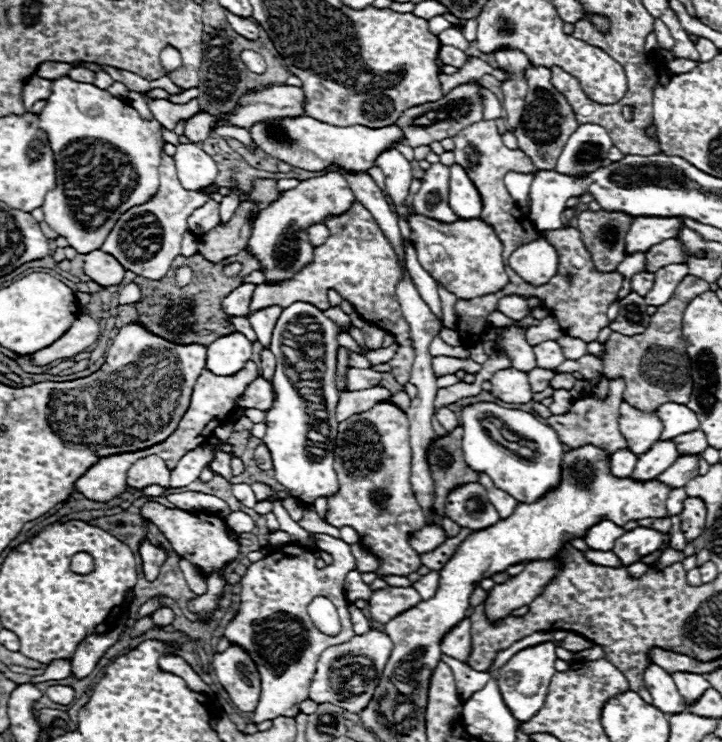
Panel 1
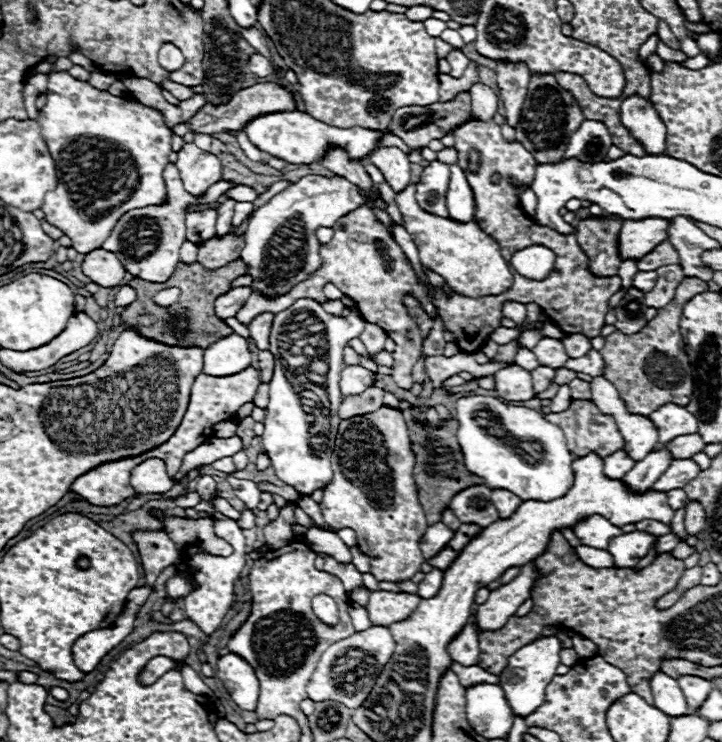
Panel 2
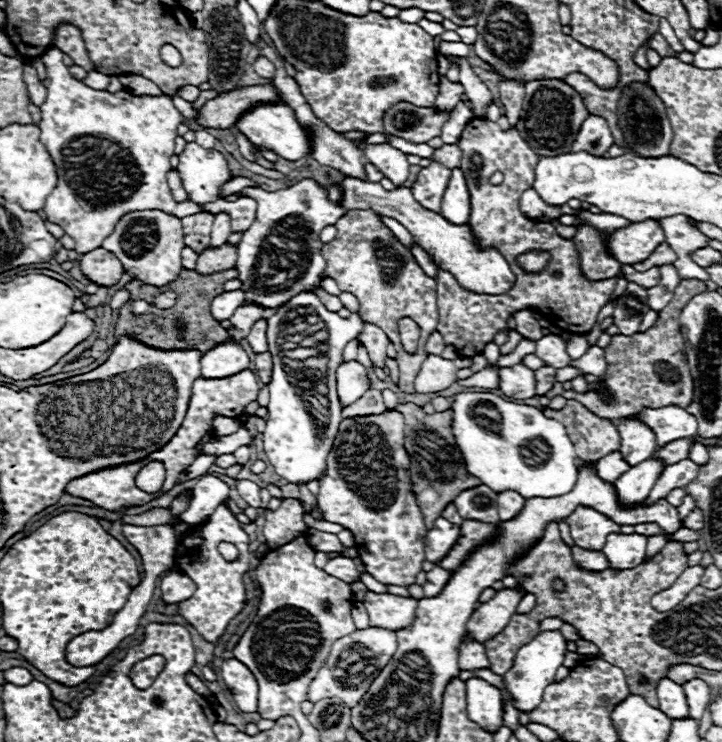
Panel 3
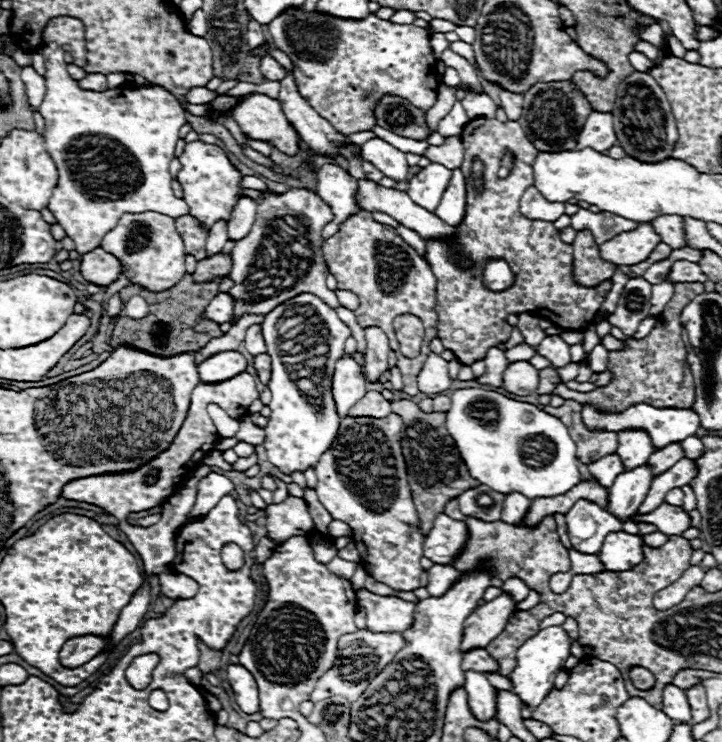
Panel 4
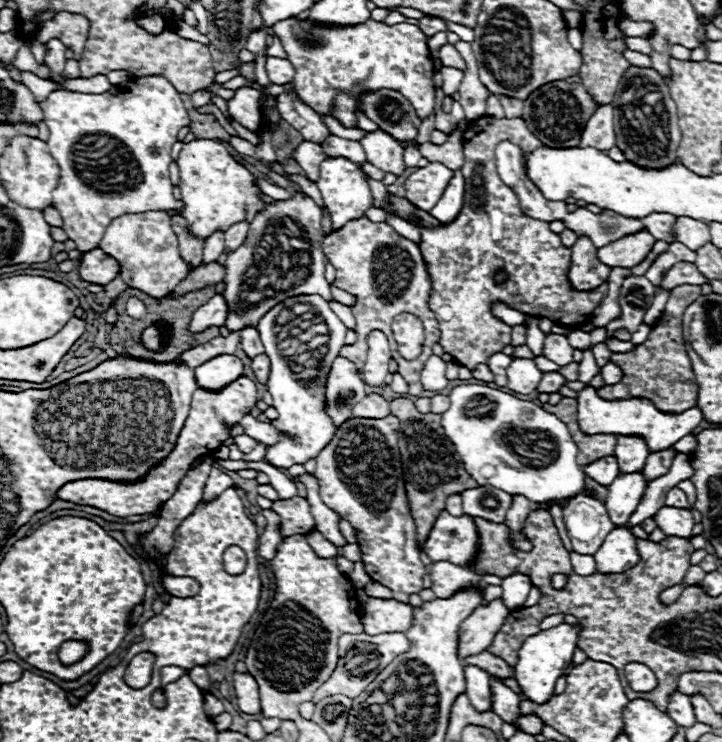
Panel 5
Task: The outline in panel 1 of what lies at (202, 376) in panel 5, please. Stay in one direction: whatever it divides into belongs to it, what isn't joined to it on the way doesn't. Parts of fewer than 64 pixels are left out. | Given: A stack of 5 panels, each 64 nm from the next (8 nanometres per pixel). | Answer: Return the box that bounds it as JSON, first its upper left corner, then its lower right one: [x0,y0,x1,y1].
[206,332,252,376]

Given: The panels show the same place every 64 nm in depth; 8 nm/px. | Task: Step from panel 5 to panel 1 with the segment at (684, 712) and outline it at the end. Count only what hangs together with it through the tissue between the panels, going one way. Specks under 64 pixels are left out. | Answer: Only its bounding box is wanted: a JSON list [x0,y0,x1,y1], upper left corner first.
[644,664,686,714]

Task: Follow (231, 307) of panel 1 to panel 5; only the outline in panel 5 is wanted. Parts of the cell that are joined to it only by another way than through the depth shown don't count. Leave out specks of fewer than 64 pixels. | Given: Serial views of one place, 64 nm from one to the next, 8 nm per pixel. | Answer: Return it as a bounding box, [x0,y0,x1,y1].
[190,294,228,334]

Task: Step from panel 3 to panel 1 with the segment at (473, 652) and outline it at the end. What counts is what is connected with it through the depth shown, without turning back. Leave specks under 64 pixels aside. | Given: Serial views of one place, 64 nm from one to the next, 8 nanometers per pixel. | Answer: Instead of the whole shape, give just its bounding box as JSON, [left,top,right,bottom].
[442,620,472,662]

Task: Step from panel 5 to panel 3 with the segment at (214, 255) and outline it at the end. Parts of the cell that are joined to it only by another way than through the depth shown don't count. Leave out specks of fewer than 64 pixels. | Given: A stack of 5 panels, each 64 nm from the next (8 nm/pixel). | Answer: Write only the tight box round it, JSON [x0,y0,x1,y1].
[210,212,230,246]

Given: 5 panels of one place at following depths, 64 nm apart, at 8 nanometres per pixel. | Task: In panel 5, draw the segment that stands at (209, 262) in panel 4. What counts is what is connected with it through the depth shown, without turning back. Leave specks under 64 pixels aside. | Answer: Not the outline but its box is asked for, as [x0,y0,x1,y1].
[172,262,226,296]

